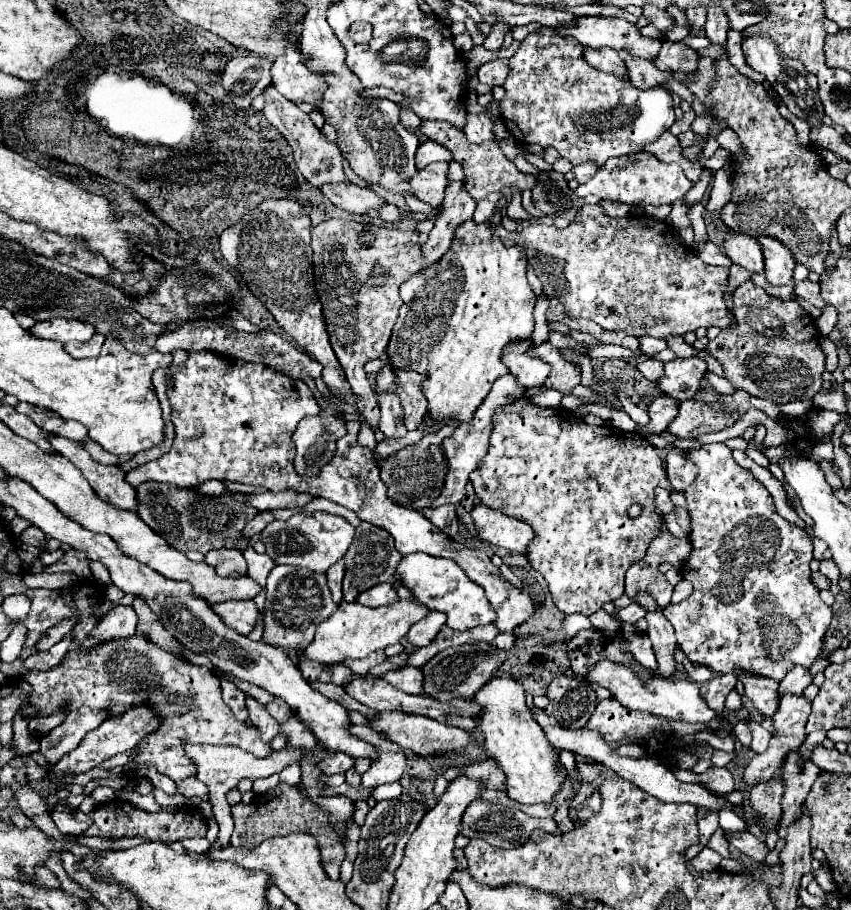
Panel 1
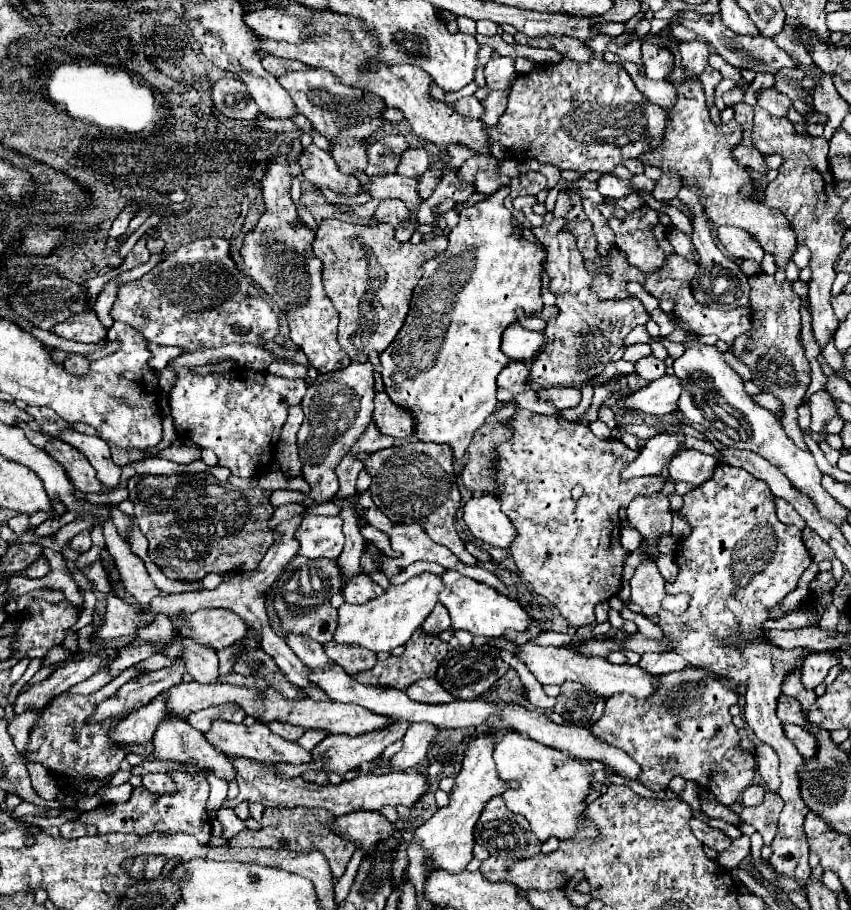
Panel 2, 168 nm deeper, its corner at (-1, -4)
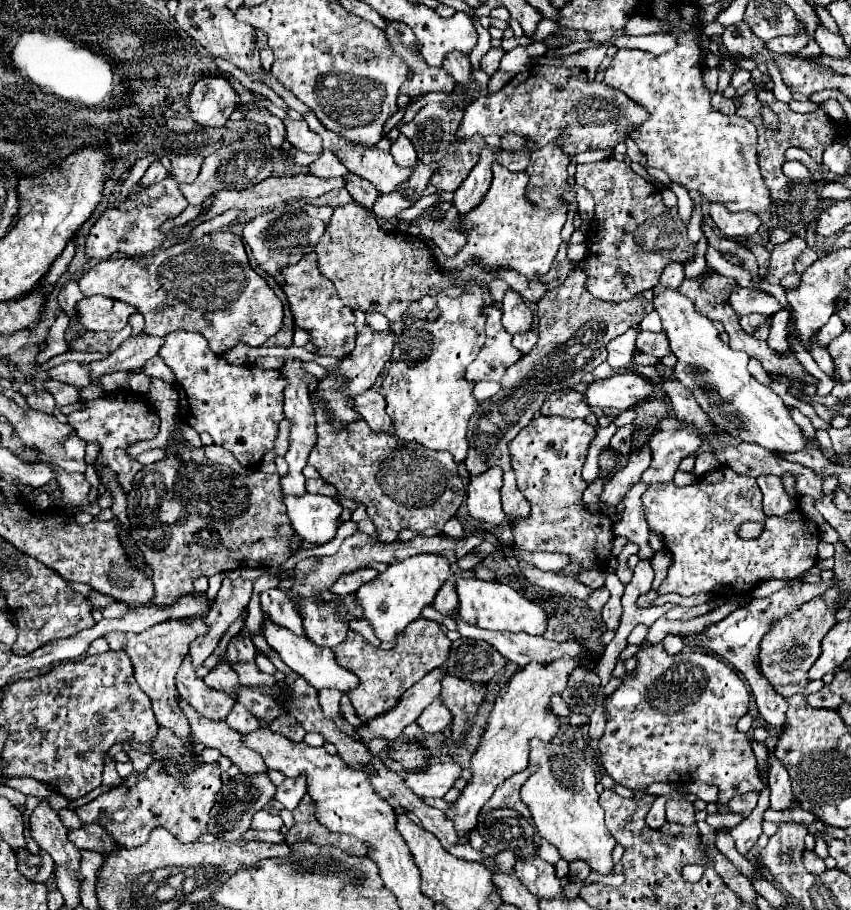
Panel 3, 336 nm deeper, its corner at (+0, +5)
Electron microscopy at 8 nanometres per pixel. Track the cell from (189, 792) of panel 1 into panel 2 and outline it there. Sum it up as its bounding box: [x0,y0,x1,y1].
[143,773,175,795]

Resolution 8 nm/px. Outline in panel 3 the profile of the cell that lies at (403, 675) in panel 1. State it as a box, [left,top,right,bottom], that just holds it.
[440,674,484,742]

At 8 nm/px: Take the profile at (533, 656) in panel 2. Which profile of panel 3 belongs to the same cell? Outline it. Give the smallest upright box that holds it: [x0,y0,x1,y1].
[452,612,598,668]

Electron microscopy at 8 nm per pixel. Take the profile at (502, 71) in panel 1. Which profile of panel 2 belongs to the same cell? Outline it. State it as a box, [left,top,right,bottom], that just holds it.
[485,57,517,89]

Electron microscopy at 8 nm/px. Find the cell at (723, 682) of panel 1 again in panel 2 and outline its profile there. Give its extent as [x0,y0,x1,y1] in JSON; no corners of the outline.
[591,665,757,807]

